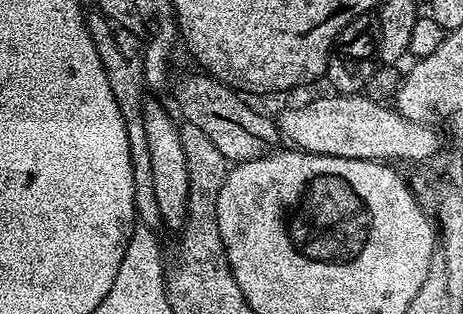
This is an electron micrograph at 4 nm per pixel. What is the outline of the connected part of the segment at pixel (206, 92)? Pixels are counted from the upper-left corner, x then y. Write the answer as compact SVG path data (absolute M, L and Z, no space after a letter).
M203 71L195 72L177 83L176 105L185 117L183 120L198 127L206 135L206 139L210 139L210 143L214 143L214 147L222 151L225 161L249 161L264 156L273 147L281 144L280 130L276 128L273 118L254 111L251 104L237 90L223 85Z

